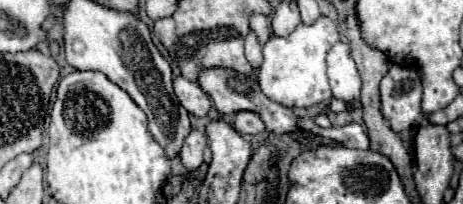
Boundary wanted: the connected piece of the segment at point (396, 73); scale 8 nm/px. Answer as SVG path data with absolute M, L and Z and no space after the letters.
M391 66L381 80L381 112L395 132L411 128L421 116L423 88L411 66Z

